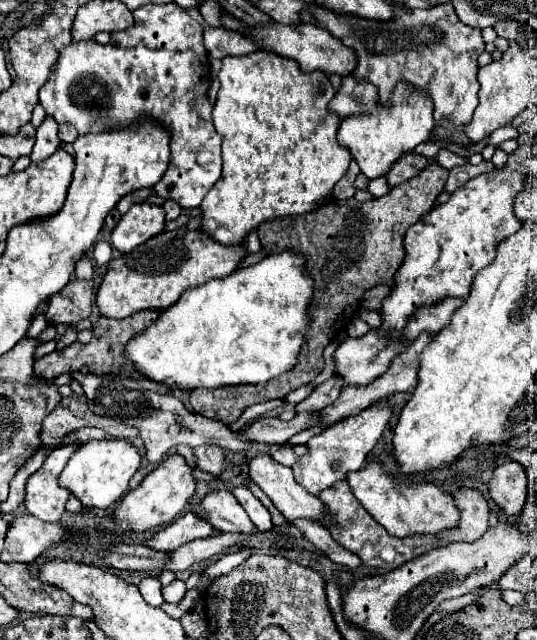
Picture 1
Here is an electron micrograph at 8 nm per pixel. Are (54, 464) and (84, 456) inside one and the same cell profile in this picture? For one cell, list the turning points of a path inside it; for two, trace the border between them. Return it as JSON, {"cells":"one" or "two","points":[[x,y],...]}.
{"cells":"two","points":[[70,495],[66,489],[59,485],[58,480],[65,465],[67,465],[67,461],[77,451],[78,446]]}

